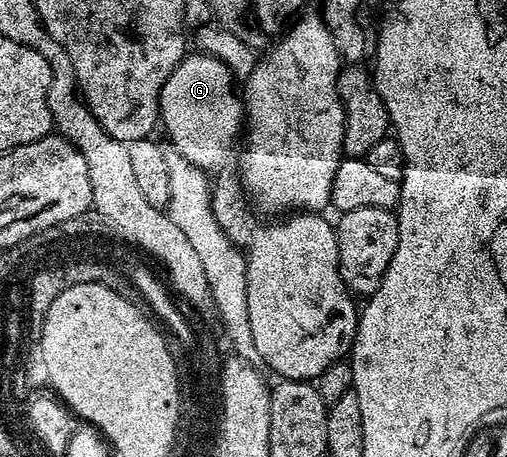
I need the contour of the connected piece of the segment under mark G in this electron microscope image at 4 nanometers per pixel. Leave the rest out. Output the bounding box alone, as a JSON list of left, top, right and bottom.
[158,50,360,381]

